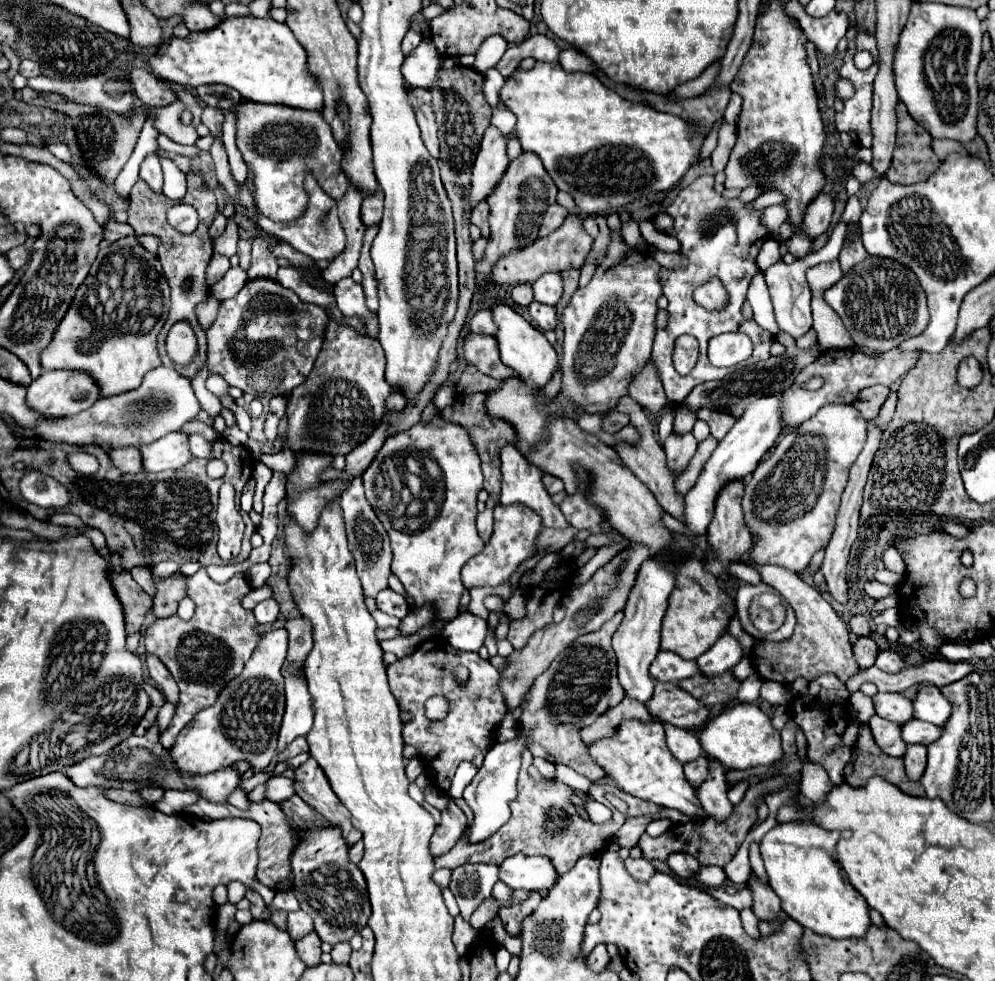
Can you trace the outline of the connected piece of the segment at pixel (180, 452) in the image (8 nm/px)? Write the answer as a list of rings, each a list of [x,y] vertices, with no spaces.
[[[177,430],[169,432],[161,440],[155,440],[147,446],[141,446],[143,468],[145,472],[161,472],[161,470],[177,470],[183,468],[189,460],[193,460],[189,448],[189,434]]]

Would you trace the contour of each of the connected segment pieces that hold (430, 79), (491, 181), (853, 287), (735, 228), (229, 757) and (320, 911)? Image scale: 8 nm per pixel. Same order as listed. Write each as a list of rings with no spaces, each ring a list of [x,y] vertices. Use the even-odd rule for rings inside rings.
[[[423,38],[423,42],[405,58],[403,76],[411,86],[429,90],[437,82],[437,74],[441,70],[441,58],[431,42],[431,38]]]
[[[489,124],[489,128],[483,134],[481,150],[477,154],[475,166],[473,166],[473,178],[471,178],[471,208],[475,208],[481,200],[485,200],[495,184],[501,180],[503,172],[509,166],[507,156],[507,142],[509,136],[503,134],[499,128]]]
[[[867,256],[847,276],[843,276],[835,286],[825,290],[823,300],[841,316],[841,320],[847,326],[855,344],[869,346],[875,352],[889,352],[891,348],[897,348],[903,340],[917,336],[929,322],[927,298],[925,298],[925,292],[915,278],[915,274],[909,268],[905,268],[903,264],[887,260],[887,258]]]
[[[699,176],[693,184],[683,188],[679,196],[667,206],[669,216],[673,216],[675,226],[669,230],[671,236],[675,236],[681,242],[681,252],[689,258],[689,266],[685,270],[681,268],[663,268],[661,270],[661,282],[663,282],[663,294],[669,300],[669,324],[665,330],[659,330],[653,344],[653,360],[659,366],[659,378],[663,382],[665,394],[671,402],[683,402],[683,398],[695,388],[697,384],[703,384],[707,380],[719,380],[725,378],[733,368],[715,368],[707,360],[707,342],[723,332],[745,332],[753,340],[753,354],[745,364],[755,364],[761,360],[767,360],[769,348],[775,340],[775,336],[767,330],[763,330],[757,322],[743,318],[743,302],[747,294],[747,286],[751,278],[759,272],[755,256],[761,248],[761,244],[767,240],[767,234],[763,226],[759,224],[761,212],[745,212],[743,202],[739,200],[727,200],[719,196],[713,190],[713,176]],[[711,278],[719,278],[729,294],[729,302],[723,310],[705,310],[693,300],[693,292],[709,282]],[[681,334],[693,334],[699,340],[699,364],[689,372],[689,376],[681,376],[673,368],[673,346],[675,338]]]
[[[283,628],[263,634],[241,676],[233,678],[211,708],[199,712],[177,736],[171,748],[175,768],[189,774],[207,774],[239,760],[249,760],[255,770],[271,764],[277,746],[277,732],[285,710],[281,666],[287,658],[287,632]]]
[[[297,794],[285,800],[281,808],[287,814],[291,826],[303,830],[303,842],[291,854],[293,888],[301,910],[313,918],[315,932],[323,942],[349,942],[361,928],[367,926],[367,920],[371,916],[371,904],[363,872],[353,862],[349,862],[349,846],[343,840],[341,830],[333,826],[329,828],[327,822],[321,820],[321,814],[317,814]],[[323,828],[325,834],[319,834],[323,832]]]

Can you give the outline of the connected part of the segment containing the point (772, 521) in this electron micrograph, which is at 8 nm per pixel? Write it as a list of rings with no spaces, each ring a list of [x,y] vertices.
[[[831,404],[771,448],[745,486],[745,526],[755,540],[747,566],[775,564],[799,574],[813,554],[829,544],[837,508],[841,506],[841,492],[849,480],[849,468],[857,460],[865,438],[863,416],[853,406]]]

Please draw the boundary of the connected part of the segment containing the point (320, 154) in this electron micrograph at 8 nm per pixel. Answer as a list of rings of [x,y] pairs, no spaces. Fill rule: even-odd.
[[[249,100],[241,102],[237,106],[237,146],[249,172],[255,174],[255,204],[275,222],[289,222],[303,214],[307,206],[307,194],[303,190],[305,170],[311,170],[319,186],[335,200],[339,200],[347,188],[347,178],[339,166],[343,150],[319,112]],[[331,166],[337,166],[337,172],[325,172]]]

